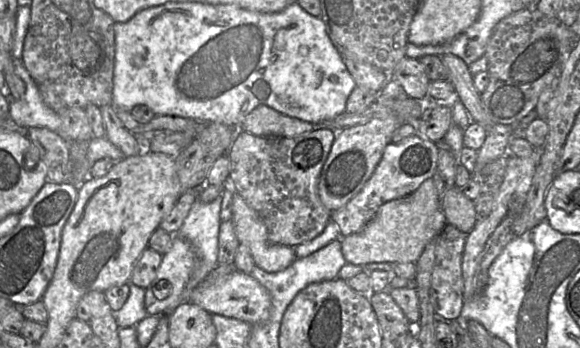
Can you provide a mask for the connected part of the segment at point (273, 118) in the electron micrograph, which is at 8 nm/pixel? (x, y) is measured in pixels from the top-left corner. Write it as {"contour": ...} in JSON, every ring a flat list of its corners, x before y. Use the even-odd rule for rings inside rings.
{"contour":[[261,105,247,115,240,129,262,137,296,137,313,131,316,126]]}

